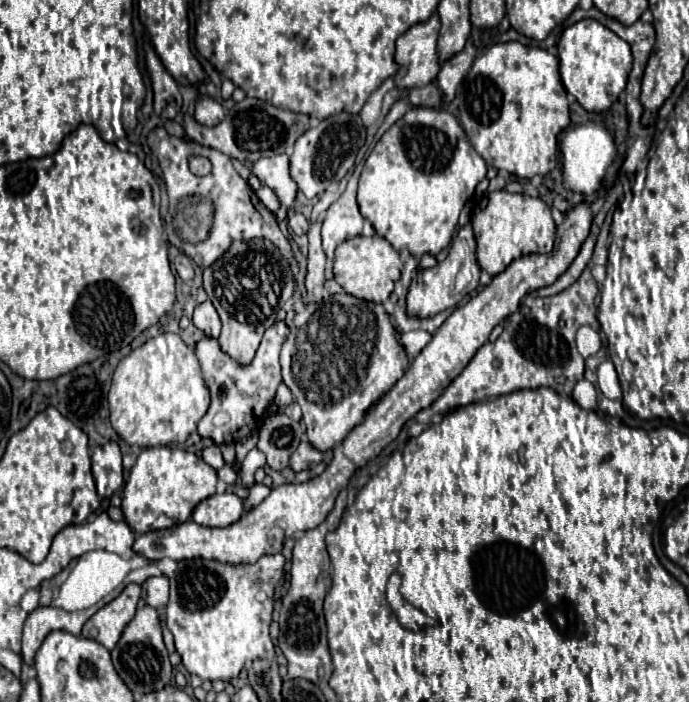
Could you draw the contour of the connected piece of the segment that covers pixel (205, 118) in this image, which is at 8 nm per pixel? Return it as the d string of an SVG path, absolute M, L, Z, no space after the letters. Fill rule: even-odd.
M202 98L196 102L196 110L194 110L194 118L204 124L204 126L216 126L224 120L224 108L218 100L214 98Z

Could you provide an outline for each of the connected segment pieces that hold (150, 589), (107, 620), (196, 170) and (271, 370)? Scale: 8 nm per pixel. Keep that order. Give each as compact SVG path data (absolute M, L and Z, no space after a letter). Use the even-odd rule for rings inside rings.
M166 576L148 578L142 584L142 592L144 592L144 600L148 606L152 608L166 606L168 604L168 578Z
M128 584L118 598L114 598L110 604L100 608L84 624L82 636L96 640L102 646L106 646L108 650L112 650L116 646L116 642L120 640L124 626L134 618L138 600L140 600L140 586Z
M191 156L189 158L189 168L197 176L204 176L211 172L212 166L210 161L202 156Z
M284 322L272 324L260 342L260 348L256 352L256 358L250 366L238 366L228 354L224 354L214 338L204 338L196 346L196 356L202 366L202 376L206 386L210 388L210 408L204 414L204 418L198 422L198 434L202 438L214 440L218 446L224 442L238 442L240 438L248 436L254 428L258 428L262 412L268 410L268 406L274 400L276 388L282 382L280 376L280 348L284 338L288 336L288 326Z

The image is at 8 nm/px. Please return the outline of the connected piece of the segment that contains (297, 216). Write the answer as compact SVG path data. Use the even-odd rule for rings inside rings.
M294 212L290 218L288 218L288 226L294 230L296 236L302 236L308 232L308 220L300 214L300 212Z

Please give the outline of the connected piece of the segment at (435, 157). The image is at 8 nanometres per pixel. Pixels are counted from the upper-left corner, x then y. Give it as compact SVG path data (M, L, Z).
M412 108L384 132L368 156L358 184L358 206L362 216L372 222L376 234L386 238L398 252L404 250L414 258L422 254L436 256L450 244L458 216L482 178L486 178L486 162L474 152L458 118L444 110Z

